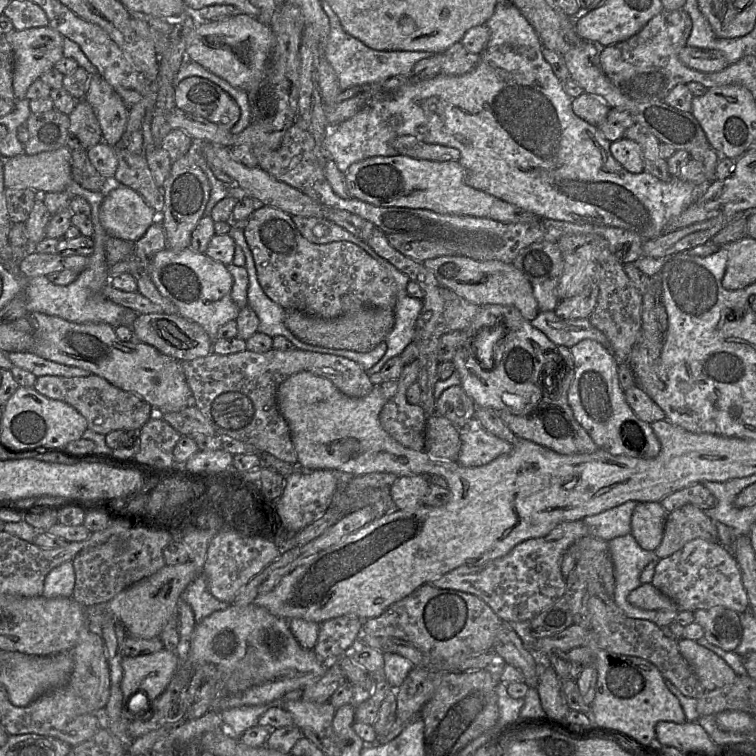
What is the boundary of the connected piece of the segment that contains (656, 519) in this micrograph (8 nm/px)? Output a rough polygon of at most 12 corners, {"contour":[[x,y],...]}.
{"contour":[[639,502],[631,532],[640,547],[661,543],[668,512],[659,502]]}

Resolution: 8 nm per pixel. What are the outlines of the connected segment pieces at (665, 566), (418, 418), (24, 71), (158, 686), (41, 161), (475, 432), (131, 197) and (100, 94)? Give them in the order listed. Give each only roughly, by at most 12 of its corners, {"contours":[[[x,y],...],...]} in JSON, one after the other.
{"contours":[[[696,538],[650,583],[694,612],[750,609],[738,563]],[[418,360],[404,365],[379,414],[382,428],[412,450],[425,448],[427,415],[406,398]],[[50,27],[5,35],[14,54],[13,91],[63,57],[64,36]],[[170,651],[122,657],[127,716],[139,717],[179,668]],[[71,150],[5,159],[5,189],[63,192]],[[477,425],[458,429],[457,462],[480,467],[512,445]],[[112,185],[99,222],[136,241],[159,220],[132,188]],[[101,75],[82,99],[97,116],[102,141],[115,146],[130,106]]]}

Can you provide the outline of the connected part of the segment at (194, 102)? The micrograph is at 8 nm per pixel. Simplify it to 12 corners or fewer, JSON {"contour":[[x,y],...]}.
{"contour":[[200,76],[174,86],[175,107],[229,131],[236,101]]}

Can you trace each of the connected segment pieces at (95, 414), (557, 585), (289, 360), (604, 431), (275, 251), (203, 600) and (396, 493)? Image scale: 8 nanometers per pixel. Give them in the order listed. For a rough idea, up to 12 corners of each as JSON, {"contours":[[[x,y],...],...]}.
{"contours":[[[94,374],[39,376],[34,389],[74,407],[103,435],[157,414]],[[562,522],[505,556],[430,584],[479,597],[503,622],[563,596],[563,556],[590,528]],[[296,347],[182,361],[216,435],[297,465],[277,389],[308,371],[361,398],[348,358]],[[570,348],[568,404],[599,449],[652,459],[660,442],[625,399],[609,348]],[[288,213],[243,222],[258,281],[284,309],[394,310],[388,271],[348,241],[315,244]],[[203,573],[180,599],[191,607],[196,624],[230,605],[209,592]],[[425,475],[396,478],[389,492],[398,510],[425,505]]]}

